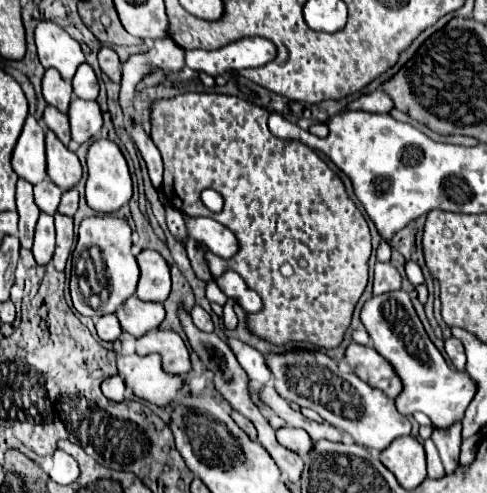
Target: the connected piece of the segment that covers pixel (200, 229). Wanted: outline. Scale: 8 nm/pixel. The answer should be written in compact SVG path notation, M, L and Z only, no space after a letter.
M185 216L191 238L197 238L197 242L207 244L207 248L223 259L230 259L239 250L237 236L223 224L211 220L211 218L191 218Z

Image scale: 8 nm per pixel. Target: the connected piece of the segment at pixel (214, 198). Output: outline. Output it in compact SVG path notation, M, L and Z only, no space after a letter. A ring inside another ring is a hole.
M203 190L203 194L201 194L201 200L203 200L203 204L211 210L211 212L221 212L223 210L223 196L219 194L219 192L215 192L215 190Z

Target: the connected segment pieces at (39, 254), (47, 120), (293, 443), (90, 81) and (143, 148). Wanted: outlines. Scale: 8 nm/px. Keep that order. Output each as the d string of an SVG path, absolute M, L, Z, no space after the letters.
M41 214L37 228L35 228L35 244L33 244L33 256L39 266L45 266L53 258L53 248L55 248L55 226L53 226L53 216Z
M47 106L45 114L43 114L43 124L45 128L49 128L51 132L55 132L55 136L65 142L65 146L71 142L71 134L69 134L69 118L67 114L61 114L57 108Z
M291 426L279 428L279 430L277 430L277 440L279 440L285 448L297 452L301 458L307 458L307 450L311 450L311 446L315 444L305 430L291 428Z
M81 64L73 78L73 94L83 100L95 100L99 94L99 84L93 68L89 64Z
M135 122L135 124L129 128L129 134L131 134L131 138L135 140L135 144L137 144L137 148L139 148L139 152L141 152L141 156L143 156L147 168L149 168L149 178L151 178L153 186L159 190L159 188L161 188L161 176L163 176L163 162L161 162L159 150L157 150L155 144L151 142L151 138L143 132L143 128L141 128L139 122Z

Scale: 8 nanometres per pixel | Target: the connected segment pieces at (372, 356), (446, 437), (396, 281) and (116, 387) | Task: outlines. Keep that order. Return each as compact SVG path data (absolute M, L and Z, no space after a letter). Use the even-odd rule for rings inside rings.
M351 342L345 350L345 360L363 382L377 390L383 390L389 398L395 398L401 392L401 380L393 372L391 364L373 348Z
M455 422L453 426L445 430L435 430L431 440L435 442L439 456L443 460L443 466L447 472L453 472L459 464L459 442L461 442L461 422Z
M375 264L375 280L373 280L373 292L375 294L383 294L383 292L391 292L391 290L399 290L401 288L401 276L399 272L391 266L391 264Z
M113 376L113 378L107 378L103 384L101 384L101 390L103 394L113 400L113 402L121 402L125 398L125 384L121 380L121 376Z

